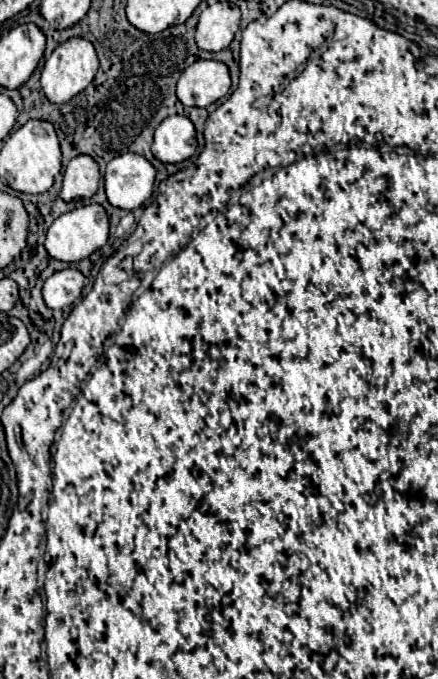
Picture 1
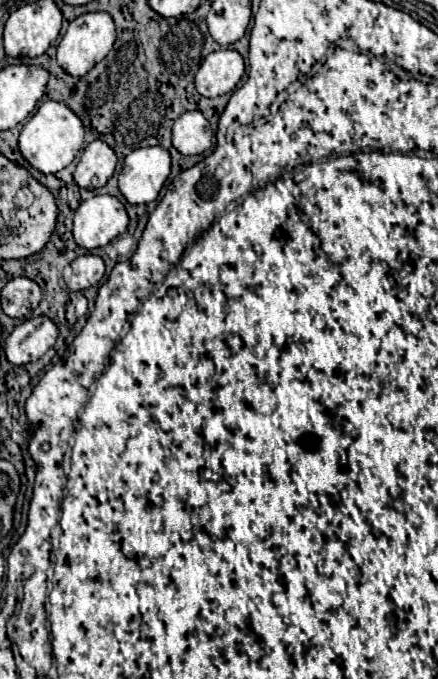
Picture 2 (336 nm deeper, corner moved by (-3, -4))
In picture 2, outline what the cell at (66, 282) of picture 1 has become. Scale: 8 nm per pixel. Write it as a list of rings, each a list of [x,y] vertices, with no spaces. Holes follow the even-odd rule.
[[[96,254],[78,256],[72,264],[72,278],[68,280],[68,288],[78,292],[90,286],[96,286],[104,278],[104,260]]]

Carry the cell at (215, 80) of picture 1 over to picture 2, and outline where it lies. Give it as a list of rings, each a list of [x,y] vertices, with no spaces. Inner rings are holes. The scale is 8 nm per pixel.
[[[220,50],[206,56],[198,70],[196,88],[206,98],[228,94],[244,74],[244,60],[236,50]]]

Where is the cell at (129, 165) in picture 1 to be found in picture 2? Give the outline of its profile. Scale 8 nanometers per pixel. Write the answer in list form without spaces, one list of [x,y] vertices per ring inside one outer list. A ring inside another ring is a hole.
[[[138,148],[124,158],[118,186],[130,204],[148,204],[158,198],[168,176],[170,152],[166,148]]]

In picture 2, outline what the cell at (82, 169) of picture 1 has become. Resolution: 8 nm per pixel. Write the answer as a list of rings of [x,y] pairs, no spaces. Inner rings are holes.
[[[94,140],[84,148],[80,162],[76,164],[74,180],[80,188],[86,188],[86,190],[100,188],[114,174],[116,162],[118,162],[116,152],[106,142]]]

